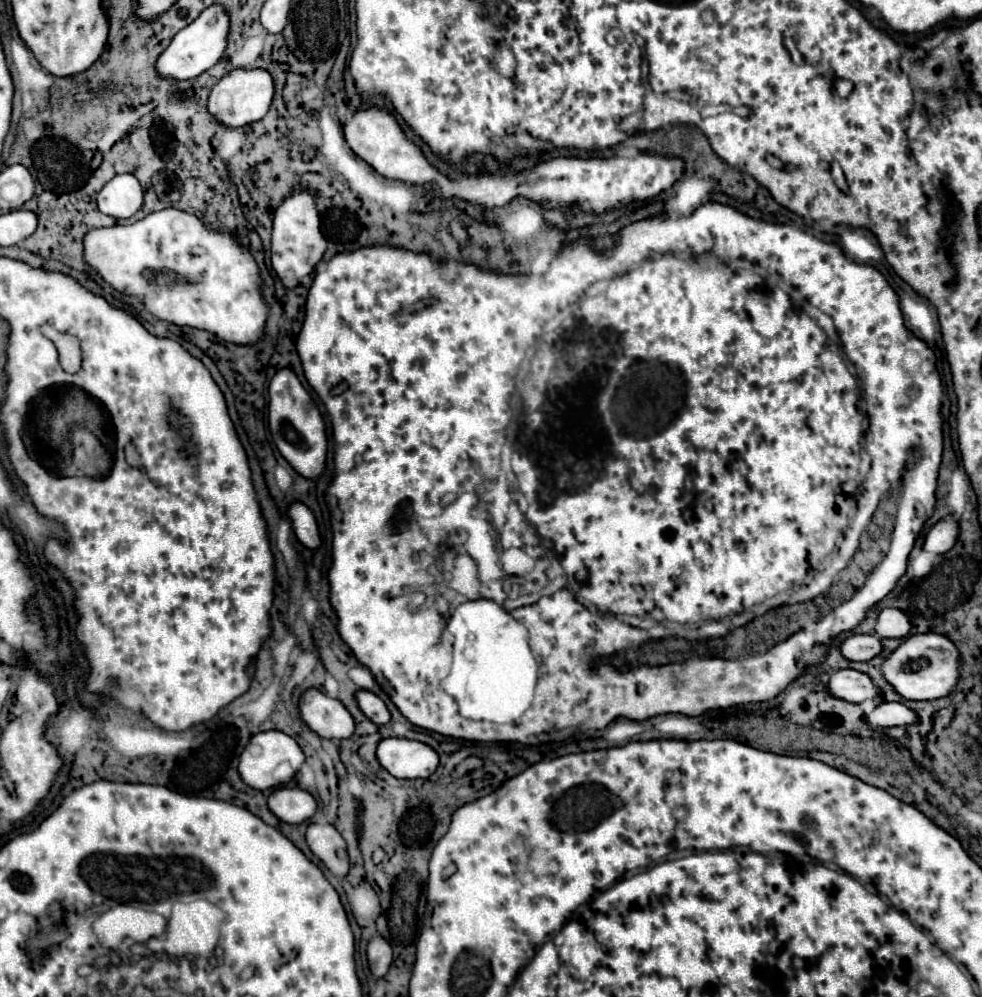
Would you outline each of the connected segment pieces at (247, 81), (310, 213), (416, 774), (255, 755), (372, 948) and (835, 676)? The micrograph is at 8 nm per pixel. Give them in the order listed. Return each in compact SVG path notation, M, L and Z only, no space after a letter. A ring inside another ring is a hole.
M234 69L212 87L208 99L208 111L228 127L242 127L262 119L268 113L272 95L274 95L274 81L266 69L252 69L252 71Z
M300 187L294 189L274 213L272 229L272 267L286 287L296 287L302 277L306 277L314 265L322 259L326 251L326 237L320 229L320 215L314 203L314 191Z
M400 737L382 739L376 755L380 765L398 779L428 779L440 763L430 745Z
M266 731L266 733L258 733L250 739L244 753L240 755L238 771L240 771L240 777L250 787L264 791L264 789L272 789L276 785L288 783L294 777L294 773L300 769L302 763L304 763L304 753L290 735L286 735L282 731Z
M376 935L370 943L368 943L368 965L370 971L376 977L382 977L388 973L388 967L392 965L392 947L390 943L386 943L386 939L382 939L382 935Z
M842 669L832 673L832 677L828 679L828 689L832 695L850 703L864 703L880 695L878 685L866 673L854 669Z

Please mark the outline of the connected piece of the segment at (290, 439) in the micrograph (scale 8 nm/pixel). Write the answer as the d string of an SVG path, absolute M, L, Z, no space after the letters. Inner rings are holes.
M280 369L268 387L268 425L270 435L282 457L306 479L318 479L326 469L328 437L324 419L312 401L310 393L302 387L300 379L292 369Z

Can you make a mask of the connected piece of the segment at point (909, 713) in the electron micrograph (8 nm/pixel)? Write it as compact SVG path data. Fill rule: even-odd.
M880 703L870 713L864 715L870 725L886 729L896 725L914 725L918 721L918 713L906 707L904 703Z

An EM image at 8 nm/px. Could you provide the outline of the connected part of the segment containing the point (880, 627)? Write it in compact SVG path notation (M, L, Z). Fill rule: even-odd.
M898 607L882 609L876 619L876 635L878 637L904 639L910 635L912 627L914 625L912 625L910 615L906 615L906 611L898 611Z

